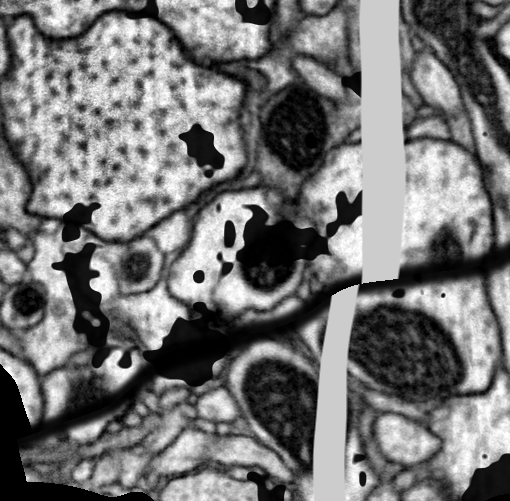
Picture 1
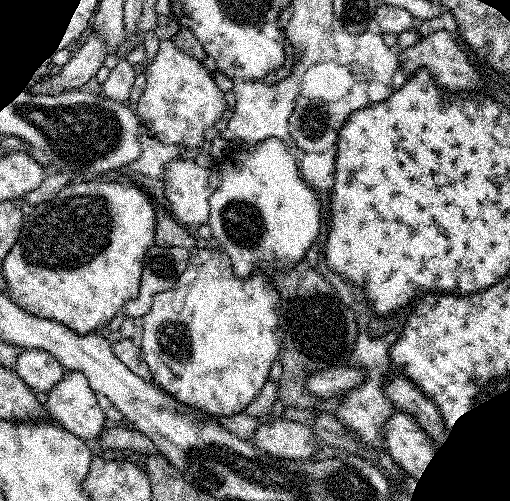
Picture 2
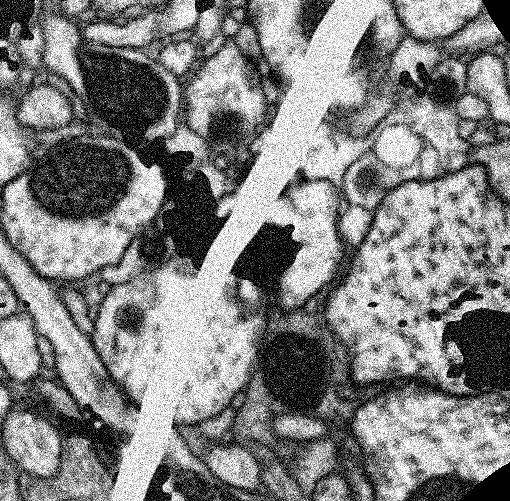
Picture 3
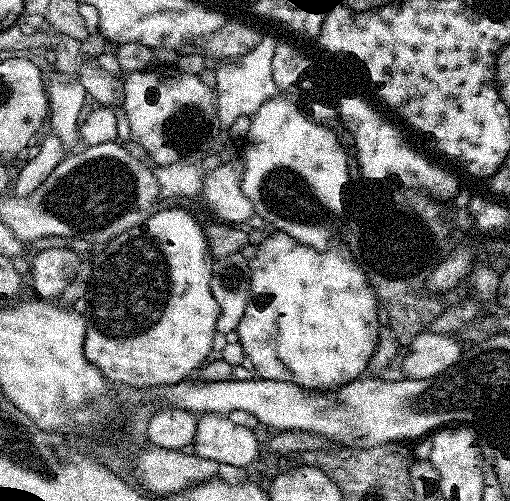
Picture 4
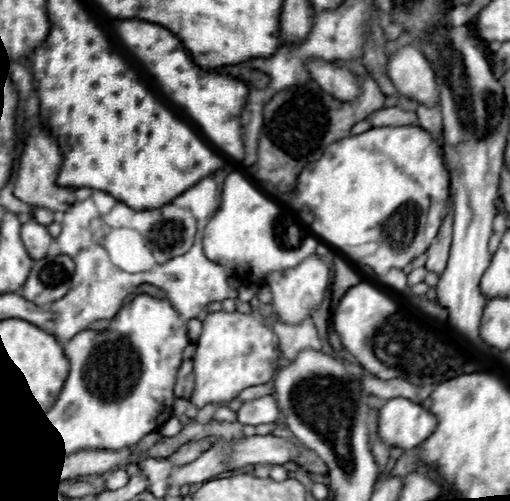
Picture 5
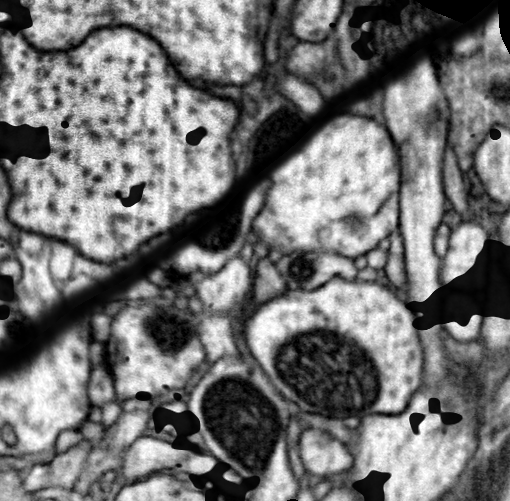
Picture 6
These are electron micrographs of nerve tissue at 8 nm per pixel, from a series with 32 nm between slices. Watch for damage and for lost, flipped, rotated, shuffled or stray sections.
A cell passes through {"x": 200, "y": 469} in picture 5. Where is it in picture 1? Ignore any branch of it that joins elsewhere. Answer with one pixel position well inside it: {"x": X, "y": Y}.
{"x": 191, "y": 450}

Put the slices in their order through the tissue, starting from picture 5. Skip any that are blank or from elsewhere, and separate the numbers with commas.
5, 2, 1, 3, 6, 4

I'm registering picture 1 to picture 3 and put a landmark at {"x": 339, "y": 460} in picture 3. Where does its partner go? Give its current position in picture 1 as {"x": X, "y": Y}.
{"x": 293, "y": 22}

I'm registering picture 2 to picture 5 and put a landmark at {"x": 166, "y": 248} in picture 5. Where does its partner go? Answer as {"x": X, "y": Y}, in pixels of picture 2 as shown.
{"x": 303, "y": 111}

